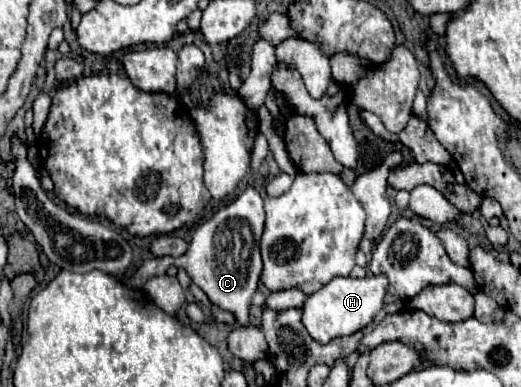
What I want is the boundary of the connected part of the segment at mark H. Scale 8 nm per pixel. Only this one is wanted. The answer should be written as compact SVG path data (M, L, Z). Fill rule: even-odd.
M371 275L363 279L353 277L333 277L323 289L311 293L303 301L303 325L307 327L309 335L319 341L327 343L335 337L351 335L359 329L365 329L383 307L383 297L387 293L387 277Z

